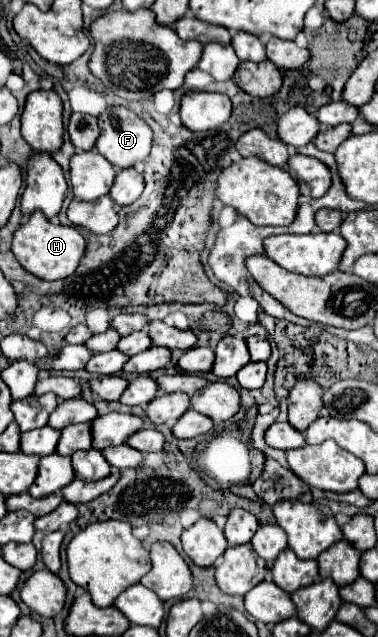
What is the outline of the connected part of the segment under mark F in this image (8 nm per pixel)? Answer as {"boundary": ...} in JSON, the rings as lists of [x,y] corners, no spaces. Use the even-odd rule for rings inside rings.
{"boundary":[[[125,106],[107,108],[99,116],[99,128],[101,128],[101,134],[99,134],[95,146],[97,146],[99,154],[105,156],[111,164],[115,164],[119,168],[131,168],[131,166],[135,166],[135,162],[143,162],[149,156],[151,128],[133,110],[129,110]]]}

